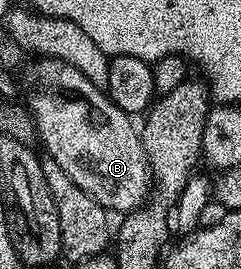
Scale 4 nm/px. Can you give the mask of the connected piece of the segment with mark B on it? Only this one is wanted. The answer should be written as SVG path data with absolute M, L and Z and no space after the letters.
M38 56L34 61L34 65L25 73L23 101L33 115L33 122L37 124L37 136L40 144L45 144L44 152L53 157L63 171L67 171L75 187L83 187L83 191L87 191L87 195L91 195L91 199L95 199L95 203L107 211L113 212L114 209L118 215L124 215L141 208L151 192L151 174L138 126L133 126L134 118L124 113L109 98L108 92L95 87L75 66L51 57Z

